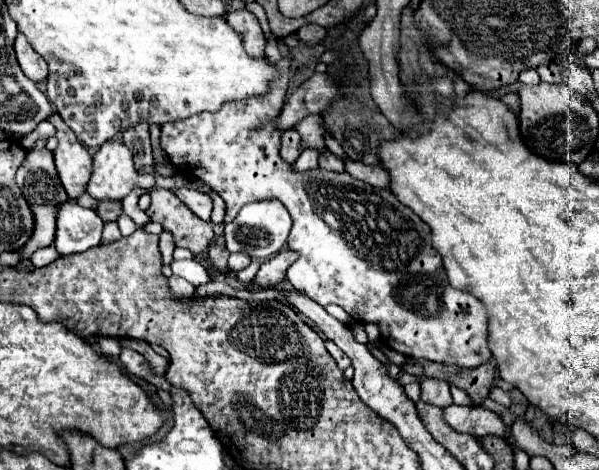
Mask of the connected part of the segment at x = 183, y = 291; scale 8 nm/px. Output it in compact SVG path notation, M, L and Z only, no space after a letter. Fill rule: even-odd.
M170 276L168 282L170 282L170 292L172 292L172 296L184 298L184 300L196 296L196 286L192 286L188 280L182 280L182 278L178 278L178 276Z

